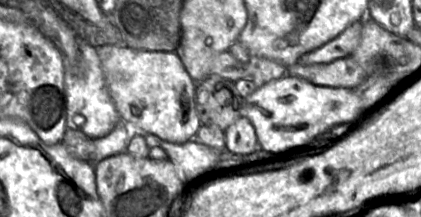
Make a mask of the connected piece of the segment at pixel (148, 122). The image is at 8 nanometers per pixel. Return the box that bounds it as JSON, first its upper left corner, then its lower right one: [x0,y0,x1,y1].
[96,45,201,144]

